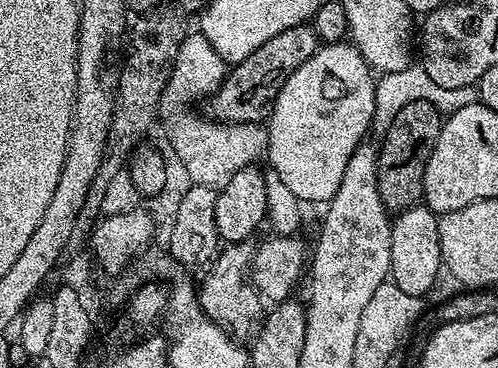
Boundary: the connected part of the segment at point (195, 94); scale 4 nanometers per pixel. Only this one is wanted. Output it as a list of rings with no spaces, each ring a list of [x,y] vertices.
[[[201,32],[187,33],[177,49],[160,107],[164,114],[168,114],[171,153],[182,160],[193,184],[207,185],[215,190],[226,185],[237,170],[257,163],[266,145],[266,131],[259,123],[227,124],[206,116],[202,118],[186,108],[187,104],[202,97],[212,96],[227,71],[228,64]]]

